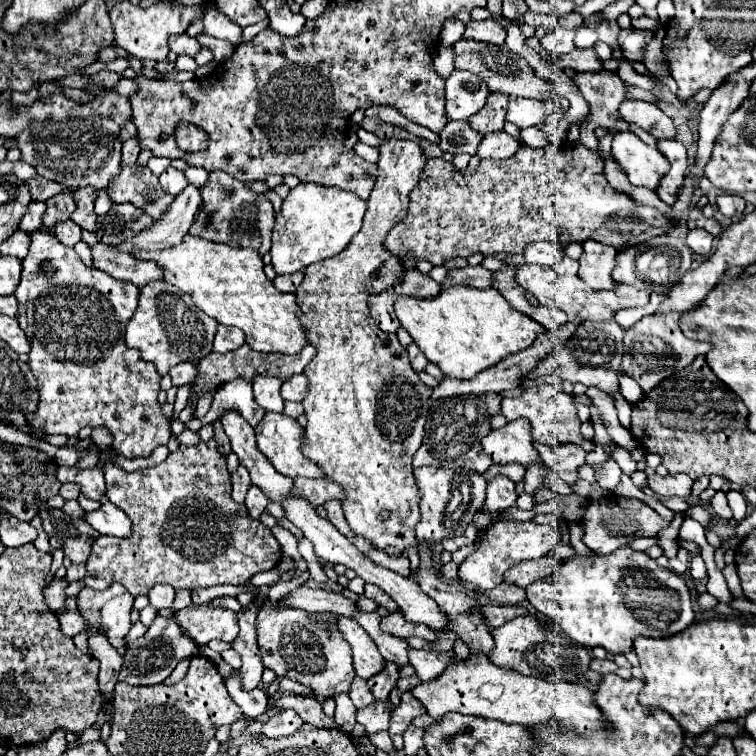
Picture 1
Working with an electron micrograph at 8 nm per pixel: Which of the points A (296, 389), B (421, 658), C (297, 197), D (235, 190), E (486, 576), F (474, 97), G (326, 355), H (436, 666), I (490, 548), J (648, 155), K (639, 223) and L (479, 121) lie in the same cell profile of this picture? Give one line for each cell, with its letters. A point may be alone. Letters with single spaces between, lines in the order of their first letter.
A
B H
C
D
E I
F
G
J
K
L

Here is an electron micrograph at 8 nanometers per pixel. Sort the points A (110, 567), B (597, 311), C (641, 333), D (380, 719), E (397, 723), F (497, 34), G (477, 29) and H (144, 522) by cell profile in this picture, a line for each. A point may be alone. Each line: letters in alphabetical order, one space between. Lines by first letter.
A H
B
C
D
E
F G

